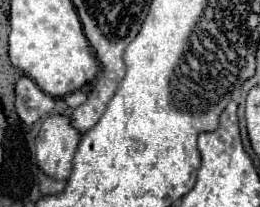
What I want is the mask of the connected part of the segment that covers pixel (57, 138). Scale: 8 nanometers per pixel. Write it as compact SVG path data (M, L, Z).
M49 115L37 135L37 165L45 171L45 175L67 181L79 141L81 133L73 127L67 115Z

